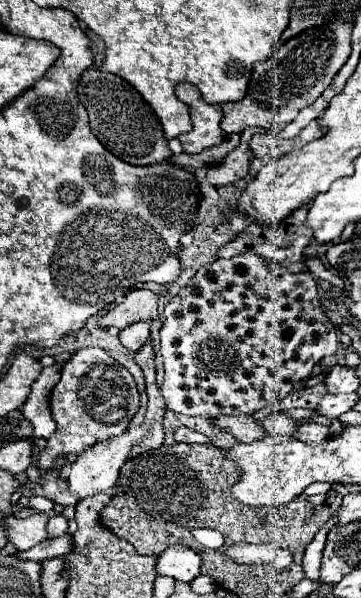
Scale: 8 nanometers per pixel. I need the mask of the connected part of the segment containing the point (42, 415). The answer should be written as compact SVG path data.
M52 365L52 367L44 367L40 377L34 381L28 403L24 405L24 417L32 423L34 427L34 437L42 437L48 439L54 429L56 423L50 415L50 393L54 389L54 385L60 379L61 365Z

